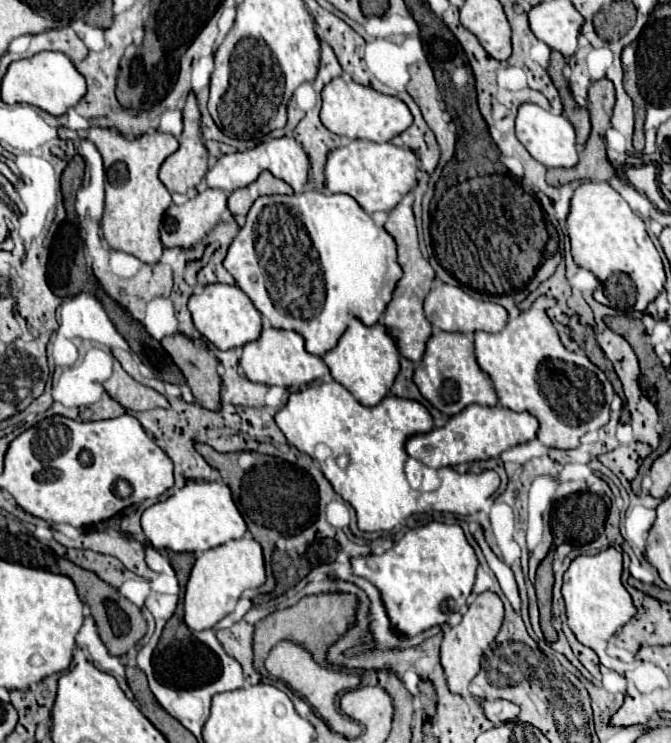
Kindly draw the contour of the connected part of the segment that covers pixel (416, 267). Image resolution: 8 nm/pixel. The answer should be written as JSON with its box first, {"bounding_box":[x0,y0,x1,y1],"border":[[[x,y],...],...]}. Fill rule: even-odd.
{"bounding_box":[382,203,434,361],"border":[[[398,203],[390,213],[388,213],[388,221],[384,225],[384,229],[394,237],[396,245],[398,245],[398,263],[404,271],[404,277],[398,281],[392,301],[386,307],[384,319],[382,323],[388,327],[388,331],[396,337],[398,341],[398,349],[404,357],[412,359],[412,361],[420,361],[426,349],[426,341],[432,333],[432,325],[428,323],[428,319],[424,317],[422,311],[422,301],[428,295],[432,281],[434,281],[434,269],[430,267],[430,263],[422,257],[420,247],[418,247],[418,235],[416,235],[416,223],[414,223],[414,213],[410,205]]]}

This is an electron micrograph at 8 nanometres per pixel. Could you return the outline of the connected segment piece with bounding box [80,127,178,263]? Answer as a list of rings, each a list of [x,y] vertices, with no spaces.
[[[90,127],[84,133],[86,135],[80,137],[90,139],[98,147],[106,169],[106,207],[102,217],[104,239],[112,249],[130,253],[144,263],[160,261],[164,247],[158,229],[172,199],[164,183],[158,179],[158,167],[178,149],[178,139],[170,133],[148,131],[130,141],[122,133],[102,127]]]

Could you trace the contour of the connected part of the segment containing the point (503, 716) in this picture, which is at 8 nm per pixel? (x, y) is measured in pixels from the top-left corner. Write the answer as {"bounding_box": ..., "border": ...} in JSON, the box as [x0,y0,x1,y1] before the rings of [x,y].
{"bounding_box":[486,701,520,723],"border":[[[494,701],[492,709],[486,709],[486,717],[494,723],[504,723],[504,721],[514,721],[516,715],[520,713],[520,707],[510,703],[510,701]]]}

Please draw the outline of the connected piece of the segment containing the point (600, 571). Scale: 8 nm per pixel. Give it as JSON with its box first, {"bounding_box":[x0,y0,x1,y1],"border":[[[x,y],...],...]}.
{"bounding_box":[562,547,634,675],"border":[[[608,547],[592,557],[580,555],[572,559],[570,567],[564,573],[564,583],[562,583],[562,597],[566,603],[566,617],[568,617],[568,627],[576,635],[576,639],[596,651],[600,657],[600,663],[604,667],[610,667],[618,671],[620,675],[626,675],[630,669],[628,663],[622,663],[618,659],[608,657],[606,645],[608,639],[616,633],[618,627],[626,625],[634,617],[634,605],[630,599],[630,593],[624,589],[622,581],[622,553],[618,553],[614,547]]]}

